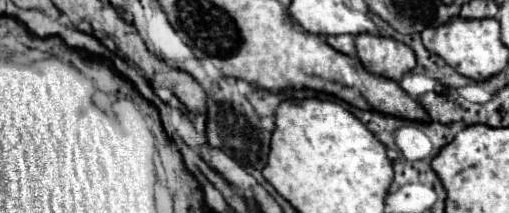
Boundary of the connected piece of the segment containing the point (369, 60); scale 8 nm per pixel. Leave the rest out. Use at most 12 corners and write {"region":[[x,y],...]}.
{"region":[[361,33],[361,63],[399,81],[415,69],[415,51],[391,37]]}

